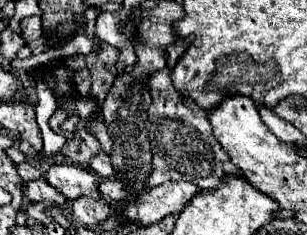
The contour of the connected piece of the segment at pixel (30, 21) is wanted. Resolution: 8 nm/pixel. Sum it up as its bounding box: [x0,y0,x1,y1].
[21,16,43,40]

